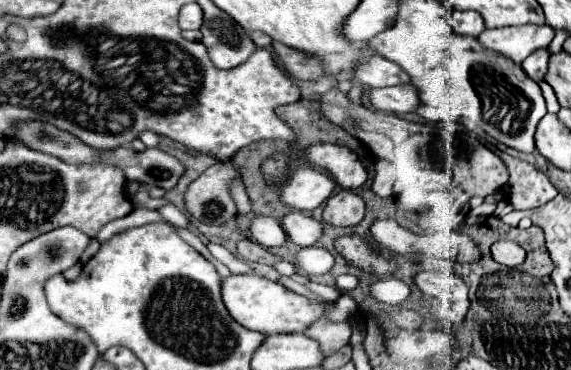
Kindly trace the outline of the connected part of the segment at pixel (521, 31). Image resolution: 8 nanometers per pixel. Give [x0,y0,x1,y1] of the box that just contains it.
[477,25,555,63]

